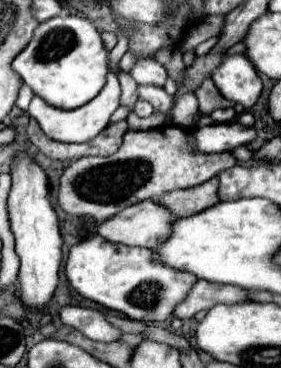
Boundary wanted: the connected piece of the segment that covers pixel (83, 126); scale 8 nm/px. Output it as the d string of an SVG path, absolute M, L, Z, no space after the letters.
M113 72L107 74L107 84L103 86L103 90L87 104L83 104L81 108L75 110L61 110L55 106L49 106L43 98L35 96L29 104L29 116L35 118L41 126L41 130L57 142L87 142L91 138L95 138L111 120L111 114L119 108L119 98L121 98L121 88L119 88L119 80Z

